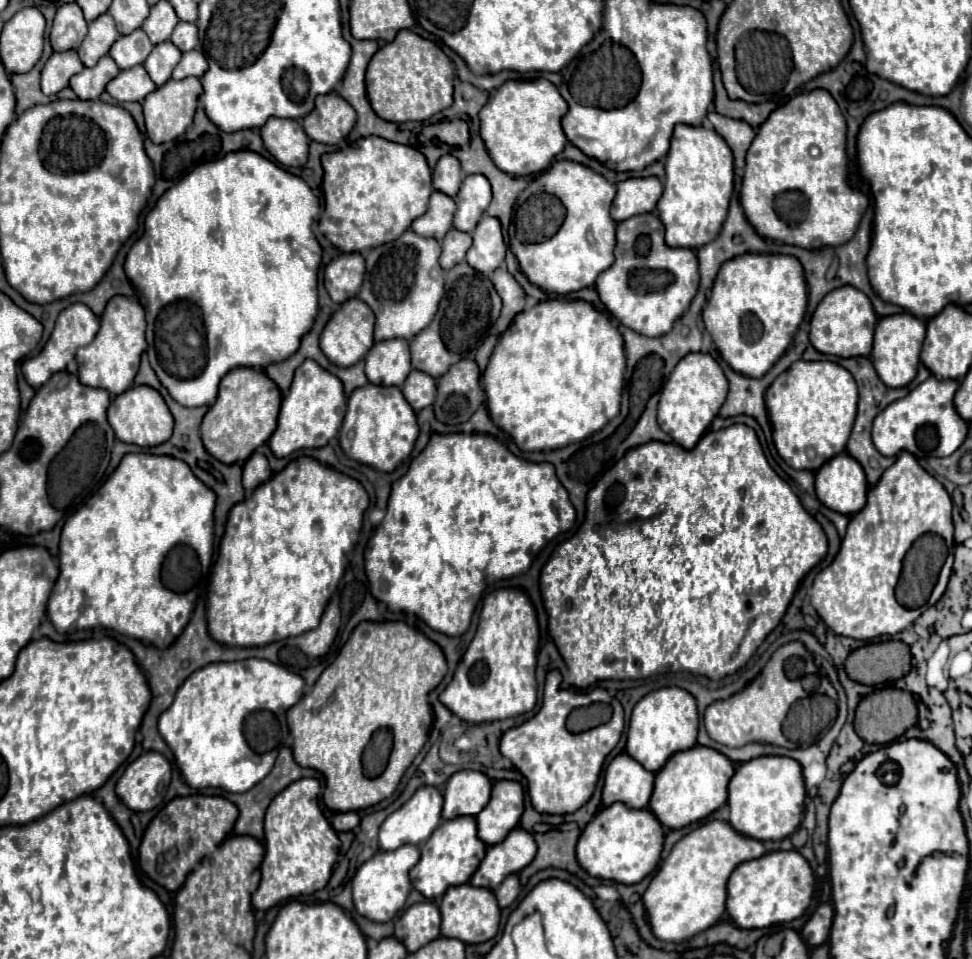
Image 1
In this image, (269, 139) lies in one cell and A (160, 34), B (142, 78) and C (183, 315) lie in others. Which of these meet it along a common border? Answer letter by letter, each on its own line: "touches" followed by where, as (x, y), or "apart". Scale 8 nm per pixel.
A: apart
B: apart
C: touches (282, 165)

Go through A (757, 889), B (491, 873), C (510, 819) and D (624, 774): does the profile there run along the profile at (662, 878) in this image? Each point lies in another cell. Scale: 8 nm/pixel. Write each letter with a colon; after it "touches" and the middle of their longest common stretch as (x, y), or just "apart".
A: touches (730, 875)
B: apart
C: apart
D: apart

